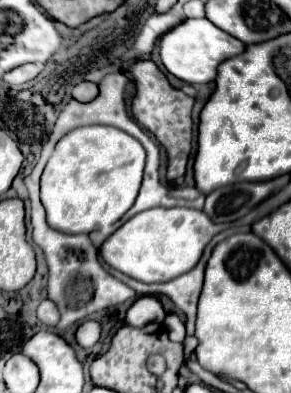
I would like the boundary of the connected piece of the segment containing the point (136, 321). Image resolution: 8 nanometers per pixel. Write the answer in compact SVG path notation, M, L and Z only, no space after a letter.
M145 296L145 298L139 298L129 310L127 310L127 316L125 316L125 324L127 326L133 326L133 328L141 328L149 322L163 323L163 320L167 312L163 310L161 302L157 298L151 298L151 296Z

